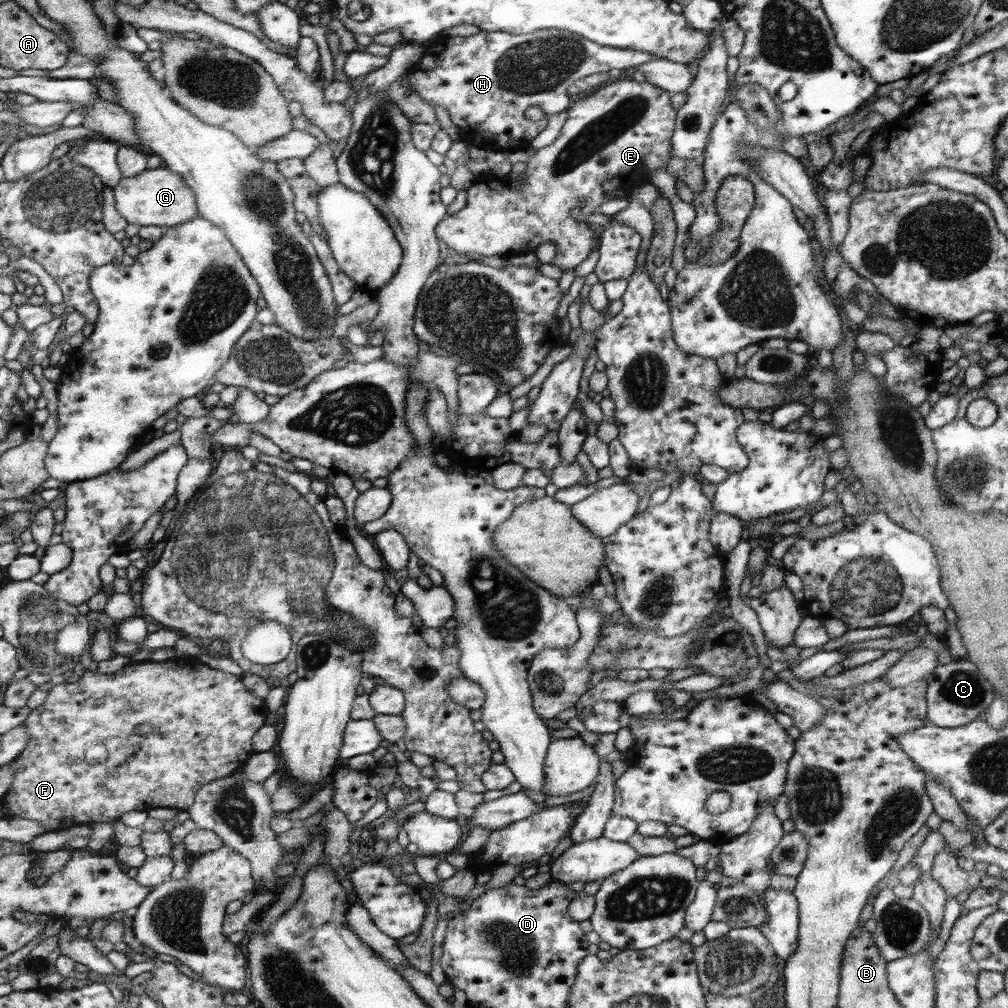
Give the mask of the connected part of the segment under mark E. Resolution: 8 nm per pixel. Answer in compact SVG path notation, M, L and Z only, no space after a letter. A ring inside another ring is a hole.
M617 78L613 80L610 84L603 86L596 92L585 96L584 98L573 99L571 106L568 108L569 113L560 134L556 137L556 140L552 142L552 145L536 149L534 156L526 163L526 178L522 179L520 184L520 191L513 191L511 186L508 186L507 178L500 179L495 175L487 174L483 178L478 179L472 186L466 188L468 192L468 204L462 210L458 210L456 214L447 214L443 222L439 224L438 227L438 237L443 241L448 249L454 250L458 253L466 252L477 252L482 256L508 256L512 257L514 255L522 253L530 253L538 250L540 246L544 243L551 242L556 243L558 246L558 253L555 260L550 262L550 264L559 266L563 272L566 270L575 270L578 264L584 262L588 255L598 247L598 240L595 237L595 232L590 230L590 224L586 226L587 222L576 222L574 218L570 218L570 210L572 208L578 208L580 206L580 211L583 215L590 215L595 212L596 208L602 203L607 202L605 195L608 195L614 191L621 190L626 192L628 195L632 192L635 187L646 185L650 183L650 175L655 170L667 170L668 168L668 158L670 158L671 151L671 136L675 130L675 126L678 119L678 110L671 104L671 93L667 90L658 88L654 84L650 84L648 81L642 83L634 81L634 79L623 79Z

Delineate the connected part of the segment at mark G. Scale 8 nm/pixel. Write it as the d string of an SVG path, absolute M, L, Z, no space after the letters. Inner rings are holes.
M163 166L144 170L140 175L122 178L113 188L116 210L128 224L140 227L176 227L199 216L194 192L180 174Z

